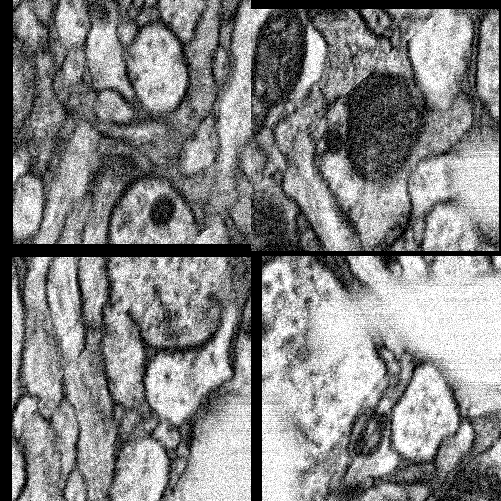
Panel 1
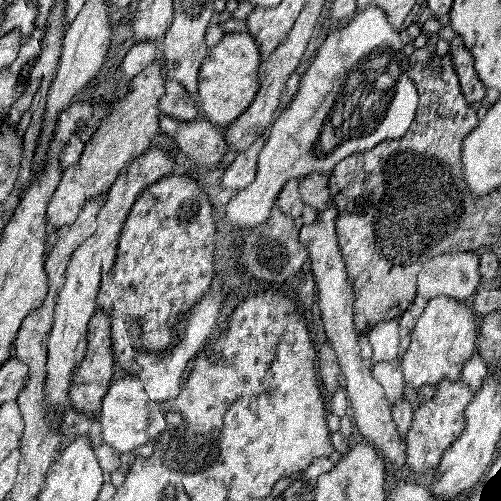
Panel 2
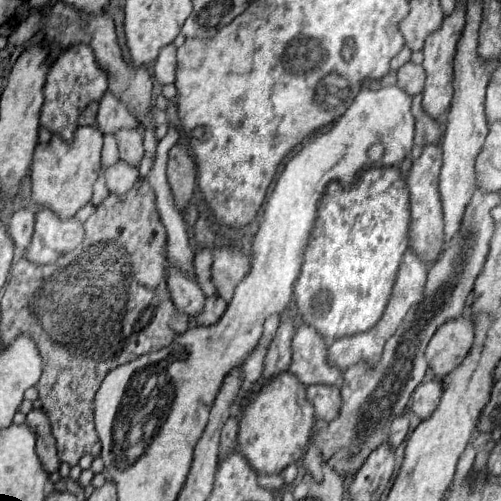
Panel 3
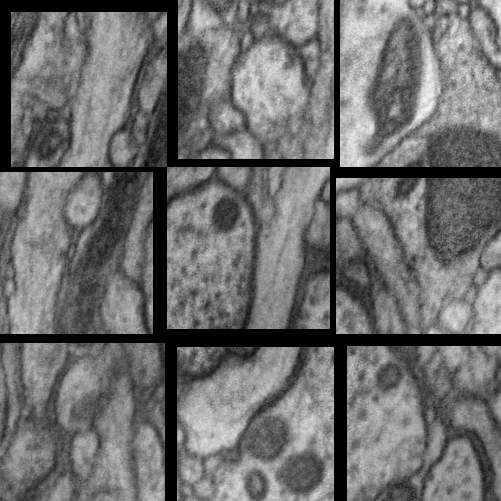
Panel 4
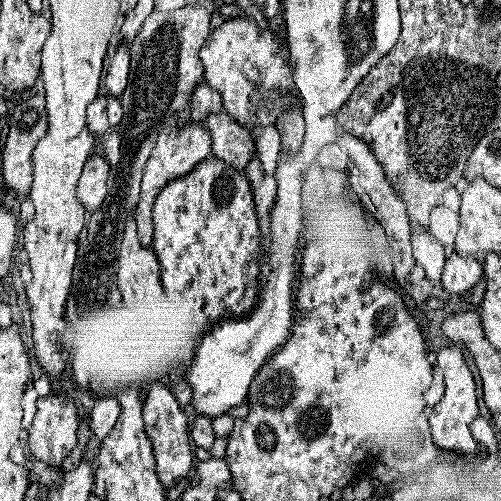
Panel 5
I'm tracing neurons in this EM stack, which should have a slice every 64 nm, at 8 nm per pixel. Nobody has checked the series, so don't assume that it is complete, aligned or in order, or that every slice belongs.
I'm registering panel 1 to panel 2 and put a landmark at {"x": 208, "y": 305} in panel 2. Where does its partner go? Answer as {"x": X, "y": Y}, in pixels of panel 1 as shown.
{"x": 232, "y": 283}

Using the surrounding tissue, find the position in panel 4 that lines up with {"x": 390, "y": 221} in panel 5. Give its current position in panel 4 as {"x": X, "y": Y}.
{"x": 402, "y": 303}

